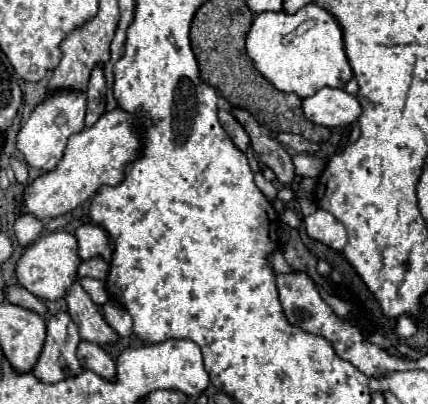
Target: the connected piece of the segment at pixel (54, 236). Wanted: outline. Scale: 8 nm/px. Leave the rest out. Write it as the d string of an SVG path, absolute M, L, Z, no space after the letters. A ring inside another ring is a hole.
M54 231L48 235L42 235L32 247L24 251L20 261L16 263L16 277L22 287L26 287L30 293L44 301L56 301L62 299L68 291L68 287L78 279L78 265L82 263L78 255L78 241L72 233L66 231Z

